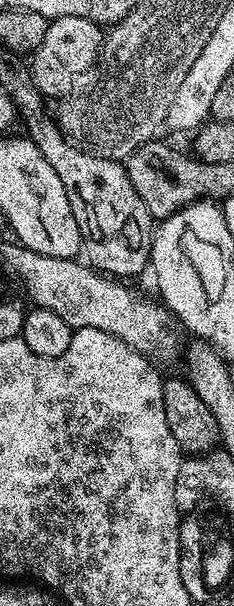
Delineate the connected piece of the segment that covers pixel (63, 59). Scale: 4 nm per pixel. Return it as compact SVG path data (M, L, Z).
M63 16L52 19L43 40L31 52L30 58L33 59L29 62L27 74L31 79L32 89L40 92L46 99L57 97L60 99L65 96L60 94L68 92L69 81L72 80L73 74L87 69L92 62L94 65L98 61L102 41L102 27L92 22L90 18Z

